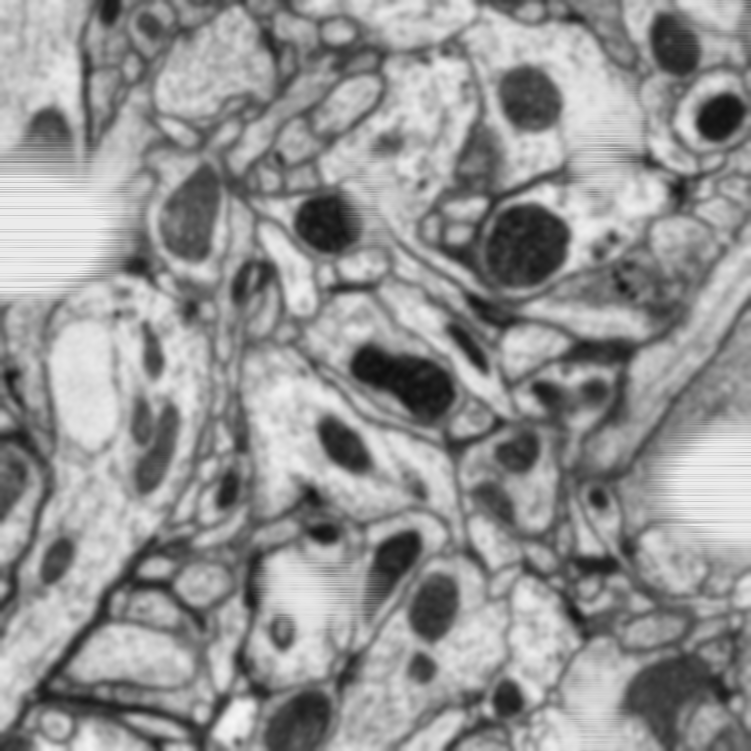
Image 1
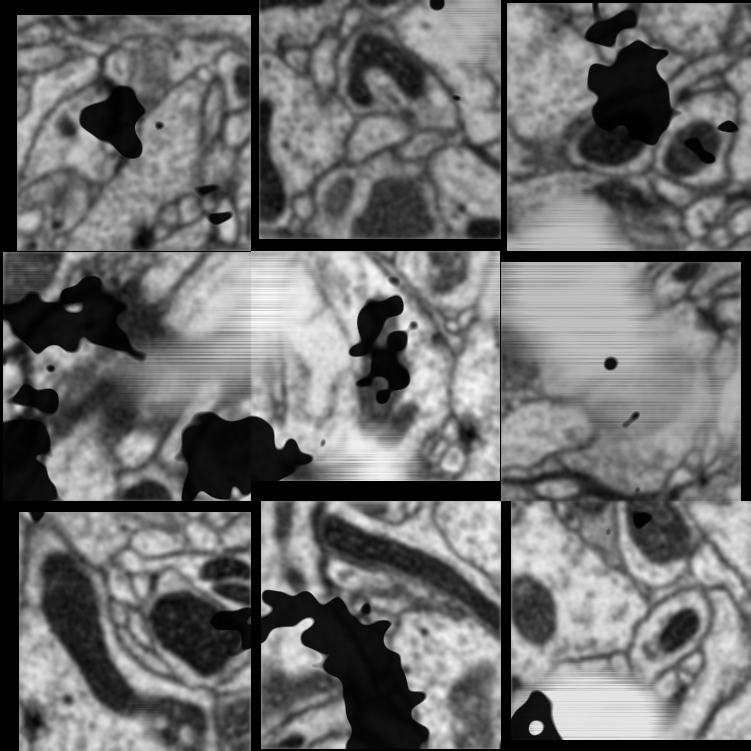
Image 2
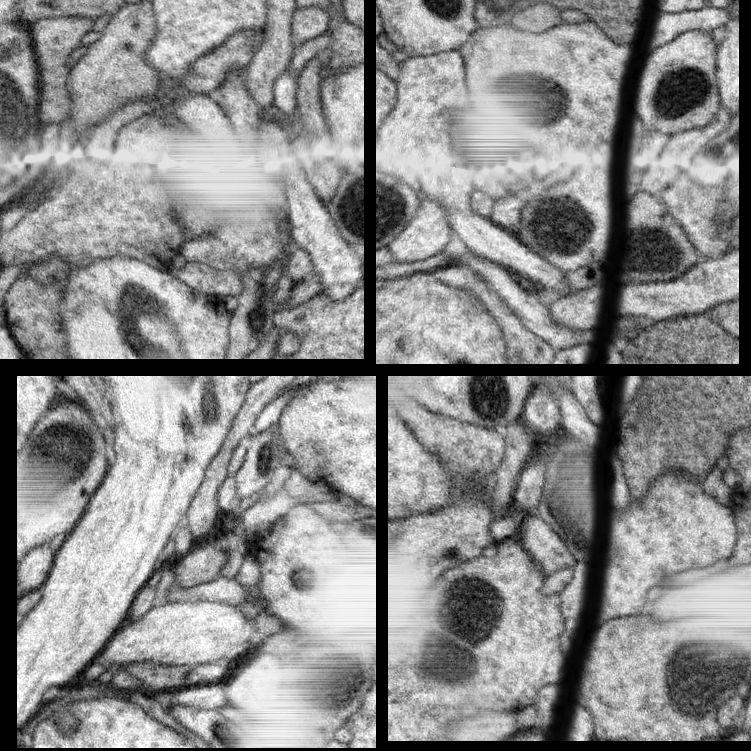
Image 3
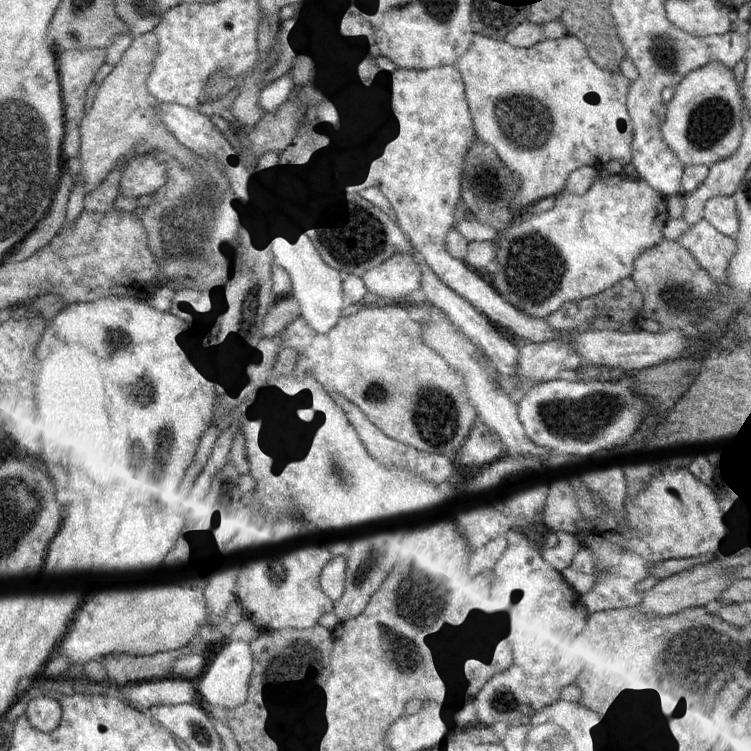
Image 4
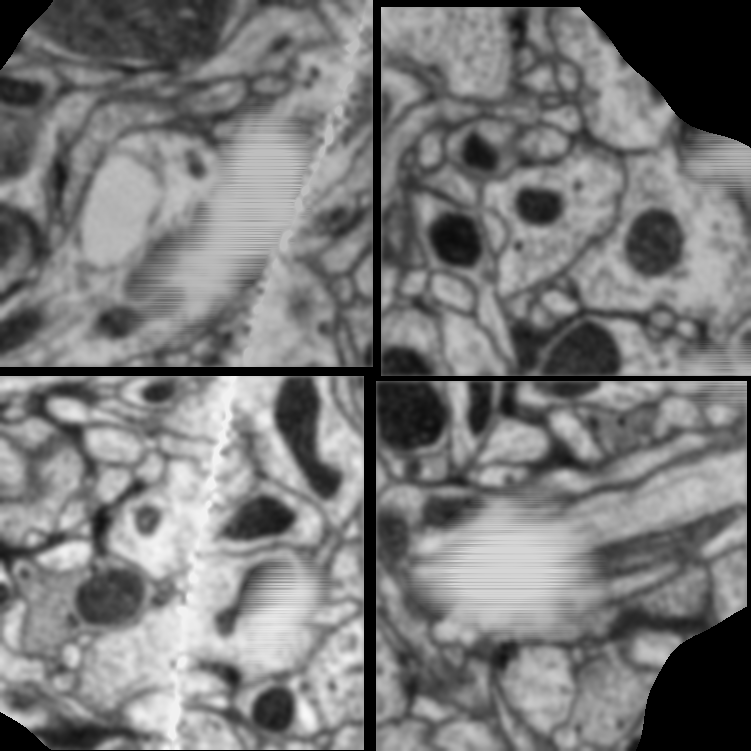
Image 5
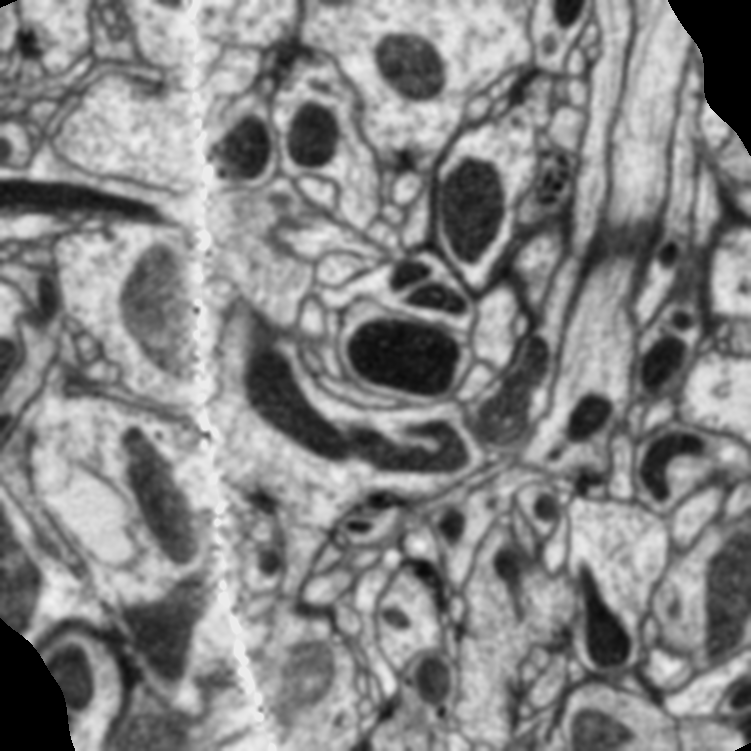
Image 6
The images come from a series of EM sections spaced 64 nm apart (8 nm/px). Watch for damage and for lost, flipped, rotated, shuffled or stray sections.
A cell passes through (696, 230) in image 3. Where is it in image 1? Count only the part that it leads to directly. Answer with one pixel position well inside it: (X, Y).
(721, 213)

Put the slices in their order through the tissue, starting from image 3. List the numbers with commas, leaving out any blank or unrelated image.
3, 4, 1, 5, 6, 2

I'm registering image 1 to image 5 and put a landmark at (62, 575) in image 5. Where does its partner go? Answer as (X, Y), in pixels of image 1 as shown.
(246, 737)

